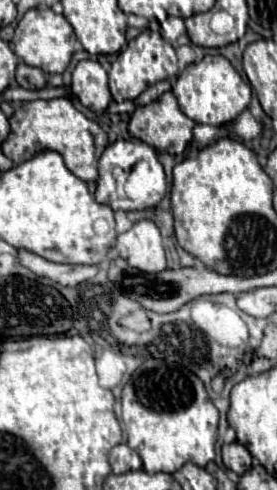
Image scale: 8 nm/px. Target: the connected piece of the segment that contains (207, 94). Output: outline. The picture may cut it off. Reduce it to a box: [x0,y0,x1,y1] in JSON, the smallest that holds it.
[172,55,252,127]

